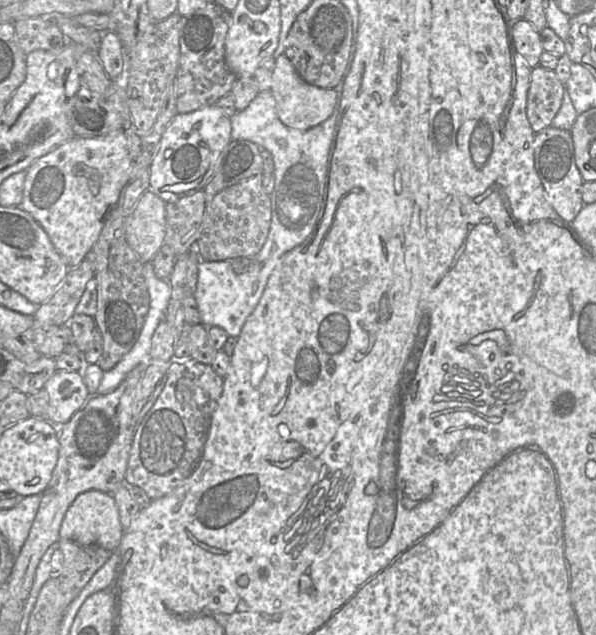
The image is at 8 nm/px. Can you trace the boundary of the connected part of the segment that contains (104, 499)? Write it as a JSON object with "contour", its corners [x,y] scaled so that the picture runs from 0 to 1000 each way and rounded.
{"contour":[[[163,772],[144,773],[128,783],[114,800],[99,836],[101,849],[121,850],[136,858],[163,857],[183,868],[198,865],[206,843],[208,835],[188,778]]]}

